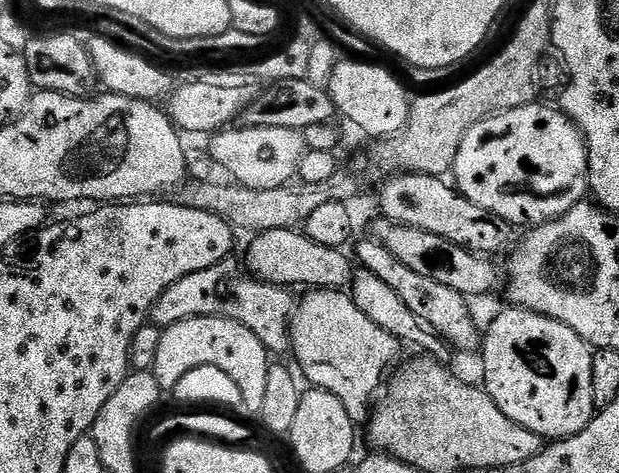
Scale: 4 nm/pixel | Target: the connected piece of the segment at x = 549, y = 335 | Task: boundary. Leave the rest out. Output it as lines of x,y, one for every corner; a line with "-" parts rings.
506,306
506,309
495,318
490,324
490,329
485,329
484,335
480,340
480,357
482,356
482,376
484,387
487,394
492,398
492,402
496,402
496,406
500,406
500,410
504,410
504,414
508,414
508,418
512,418
512,422
516,422
520,426
524,426
528,430
532,430
540,437
547,441
564,440
567,436
575,436
580,434
580,430
584,430
584,426
588,426
588,422
594,419
596,409
592,402
592,358
594,352
590,345
584,342
584,338
580,338
580,334
576,334
576,330
572,330
568,326
564,326
564,322
556,322
547,316
541,316
535,312
530,312
526,308
517,306

